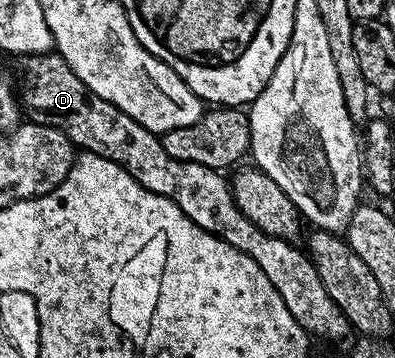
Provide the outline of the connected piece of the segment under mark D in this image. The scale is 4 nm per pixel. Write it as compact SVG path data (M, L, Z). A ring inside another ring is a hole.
M34 55L27 63L28 83L32 88L25 95L23 92L22 103L27 110L28 107L32 110L31 118L35 122L57 127L66 132L68 140L77 148L92 151L125 167L130 177L134 177L134 181L142 184L147 191L174 200L178 209L182 209L194 225L234 245L234 249L246 252L260 266L262 273L270 277L270 285L278 289L278 297L282 297L282 301L286 301L286 309L290 309L290 317L294 317L294 321L298 321L309 336L344 339L350 335L348 318L338 305L334 305L330 293L326 293L326 285L322 285L322 277L318 277L318 269L311 258L301 248L300 252L295 242L267 235L258 229L258 225L254 225L254 221L238 209L229 180L223 179L217 168L169 157L153 132L138 125L138 121L122 113L122 109L93 95L61 55Z

